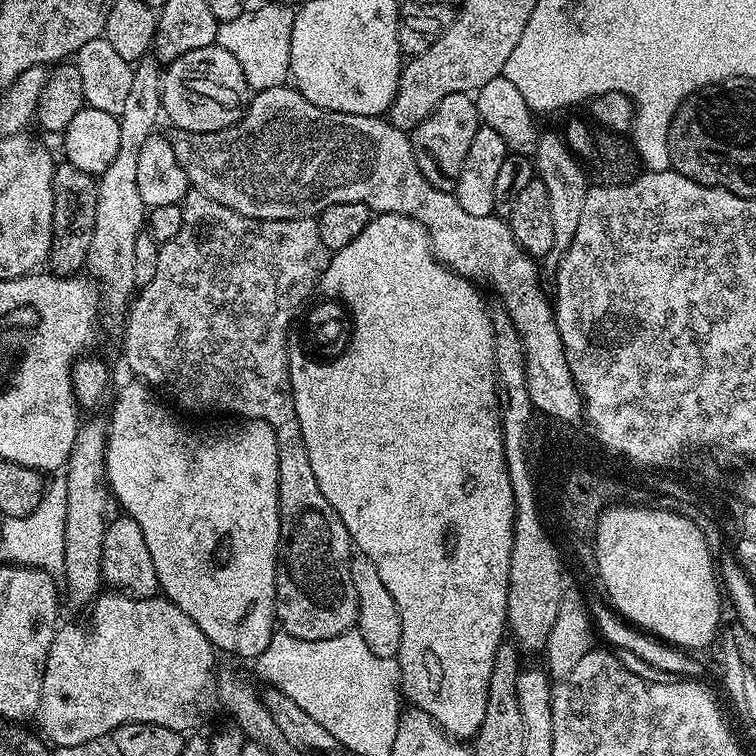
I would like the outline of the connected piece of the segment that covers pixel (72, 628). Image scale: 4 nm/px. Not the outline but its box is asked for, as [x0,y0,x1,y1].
[35,590,218,748]

